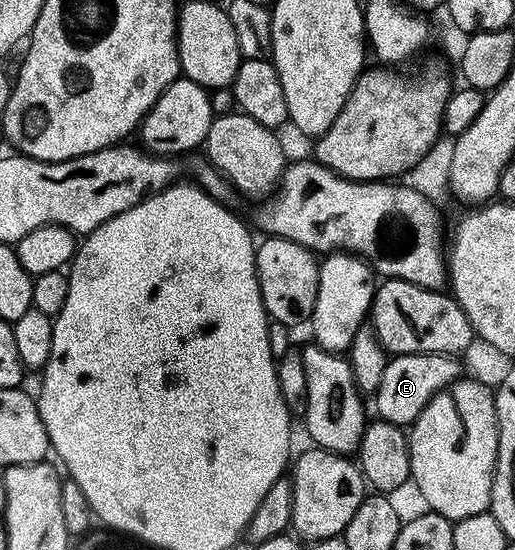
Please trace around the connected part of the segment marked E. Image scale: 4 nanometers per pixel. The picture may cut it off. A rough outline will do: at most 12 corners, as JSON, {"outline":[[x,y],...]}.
{"outline":[[396,354],[375,390],[384,422],[407,428],[460,377],[446,354]]}

